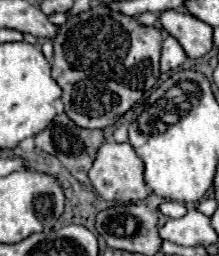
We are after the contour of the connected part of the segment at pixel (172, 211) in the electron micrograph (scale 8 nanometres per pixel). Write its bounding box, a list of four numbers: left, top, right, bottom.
[158,201,188,217]

